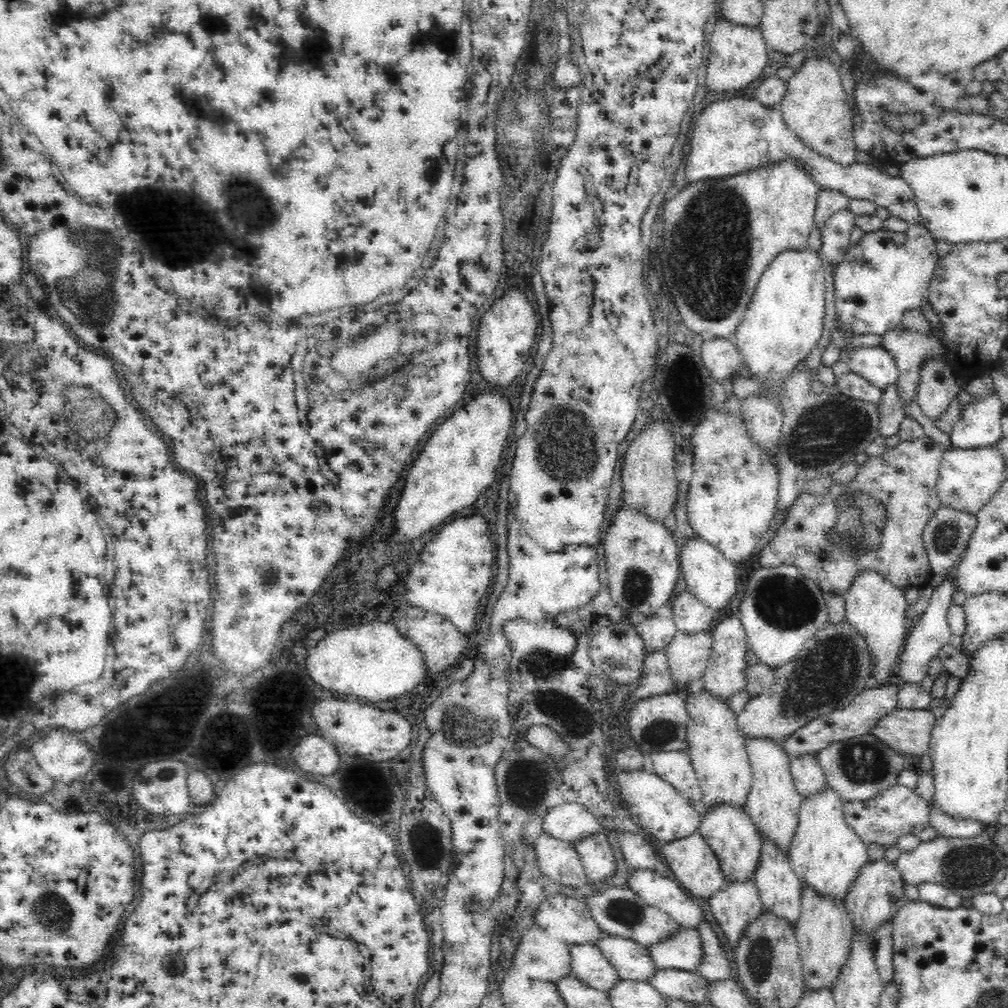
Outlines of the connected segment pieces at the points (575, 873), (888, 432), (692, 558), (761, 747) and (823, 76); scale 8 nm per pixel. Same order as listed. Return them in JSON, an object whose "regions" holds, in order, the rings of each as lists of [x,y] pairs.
{"regions":[[[[542,832],[534,840],[534,853],[540,872],[557,884],[573,888],[588,884],[589,880],[572,843]]],[[[895,384],[888,386],[881,395],[877,404],[879,434],[884,437],[894,436],[898,432],[900,421],[905,418],[905,410]]],[[[690,537],[688,542],[684,544],[684,548],[679,550],[679,566],[687,584],[686,590],[693,594],[704,606],[715,612],[720,612],[734,598],[736,582],[738,582],[738,576],[734,572],[736,566],[733,562],[726,560],[715,546],[705,542],[700,537]]],[[[746,738],[745,745],[751,764],[752,784],[743,810],[752,821],[762,843],[774,845],[778,853],[789,857],[792,840],[799,824],[802,802],[789,769],[790,760],[785,756],[780,744],[774,744],[769,740]]],[[[826,57],[808,58],[787,82],[781,100],[781,115],[789,130],[818,154],[838,164],[856,162],[857,148],[853,137],[851,106],[846,102],[838,68]]]]}

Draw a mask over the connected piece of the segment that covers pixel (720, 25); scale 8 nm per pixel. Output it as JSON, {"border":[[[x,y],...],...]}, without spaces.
{"border":[[[721,17],[714,26],[716,28],[714,28],[712,36],[710,36],[706,90],[708,92],[736,94],[742,88],[748,88],[756,78],[760,78],[760,74],[762,74],[771,53],[765,45],[760,30],[749,30],[745,26],[735,26],[735,24],[725,22]]]}

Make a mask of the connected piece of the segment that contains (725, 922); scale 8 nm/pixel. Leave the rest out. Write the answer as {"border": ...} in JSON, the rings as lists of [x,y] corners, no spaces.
{"border":[[[754,881],[745,884],[726,882],[720,893],[708,902],[710,912],[730,948],[738,947],[739,940],[748,930],[748,924],[756,922],[763,912]]]}

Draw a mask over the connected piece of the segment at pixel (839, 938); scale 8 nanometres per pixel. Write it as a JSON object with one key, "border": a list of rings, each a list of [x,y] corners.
{"border":[[[804,885],[800,920],[796,922],[793,931],[799,947],[805,992],[831,992],[851,958],[854,931],[845,903],[822,899]]]}

